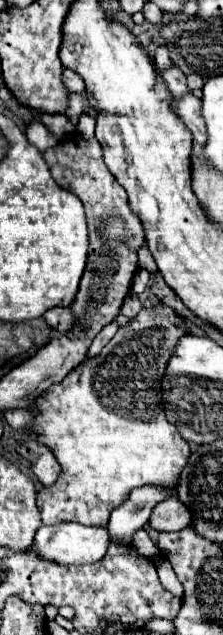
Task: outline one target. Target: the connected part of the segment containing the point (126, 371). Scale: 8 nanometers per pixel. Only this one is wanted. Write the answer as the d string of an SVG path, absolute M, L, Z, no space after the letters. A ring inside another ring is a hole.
M165 304L143 308L127 326L117 330L117 334L95 358L87 358L63 382L51 386L35 398L31 408L37 410L33 428L37 442L47 446L63 466L57 482L41 488L37 494L37 506L47 526L59 522L107 526L111 510L119 506L133 488L147 484L173 488L177 484L179 470L183 470L187 464L191 450L189 444L179 436L177 428L165 418L161 402L161 378L173 354L175 342L185 332L187 328L183 326L181 318Z

